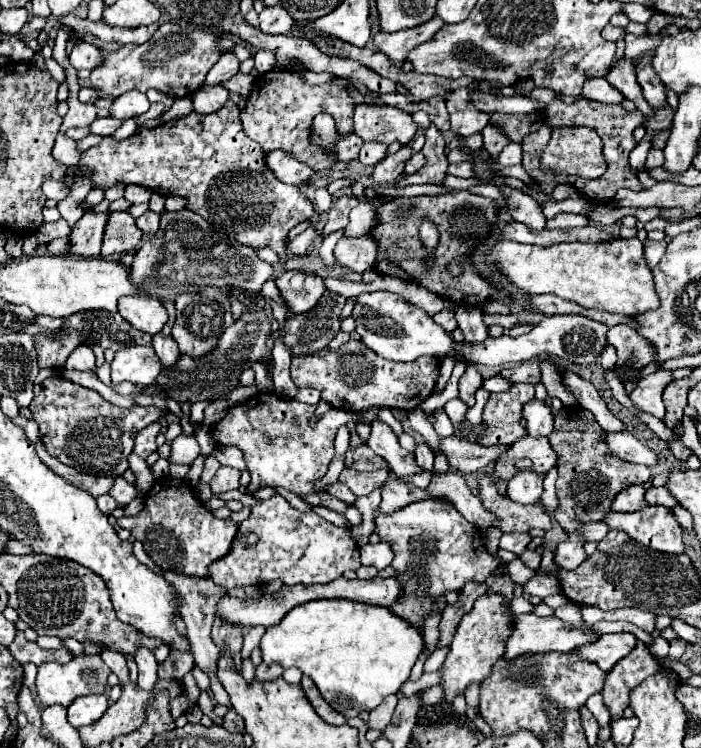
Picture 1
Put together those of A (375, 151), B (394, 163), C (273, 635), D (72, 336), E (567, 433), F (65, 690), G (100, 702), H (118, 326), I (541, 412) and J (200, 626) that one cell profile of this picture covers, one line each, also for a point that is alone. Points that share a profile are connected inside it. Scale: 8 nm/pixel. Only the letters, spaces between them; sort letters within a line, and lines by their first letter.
A
B
C
D H
E
F
G
I
J

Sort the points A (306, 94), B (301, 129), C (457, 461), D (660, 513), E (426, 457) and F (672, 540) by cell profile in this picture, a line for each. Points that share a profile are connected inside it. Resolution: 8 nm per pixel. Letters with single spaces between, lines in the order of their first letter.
A B
C
D F
E

